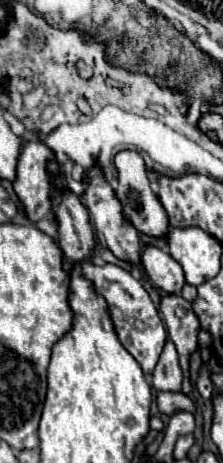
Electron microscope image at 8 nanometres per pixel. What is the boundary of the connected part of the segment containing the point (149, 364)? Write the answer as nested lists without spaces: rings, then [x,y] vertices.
[[[84,262],[82,264],[82,274],[88,280],[92,280],[96,292],[106,298],[110,314],[112,314],[112,322],[116,326],[116,332],[118,332],[118,338],[120,338],[122,346],[138,360],[144,374],[150,374],[154,370],[158,358],[160,358],[162,348],[164,348],[166,330],[164,330],[162,320],[160,320],[158,308],[152,302],[146,288],[130,272],[126,272],[124,268],[114,266],[114,264],[106,264],[102,268],[102,266],[96,266],[92,262]]]

